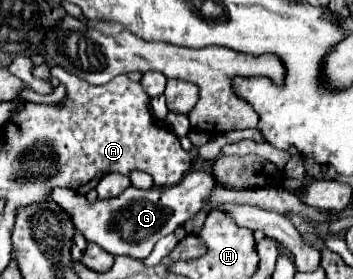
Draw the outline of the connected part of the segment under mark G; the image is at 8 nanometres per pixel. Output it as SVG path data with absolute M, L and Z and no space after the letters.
M192 172L192 174L186 174L176 186L170 186L170 188L140 190L140 188L128 186L120 196L108 198L108 200L98 198L96 202L90 202L86 196L78 194L72 188L56 188L52 190L52 200L70 216L76 230L82 232L88 242L98 244L108 254L112 254L112 246L124 246L122 254L134 258L140 254L136 248L138 244L150 246L150 252L152 252L154 244L160 238L172 234L178 226L182 226L188 218L192 218L192 214L200 210L200 206L204 204L212 188L214 188L212 176L204 172Z

